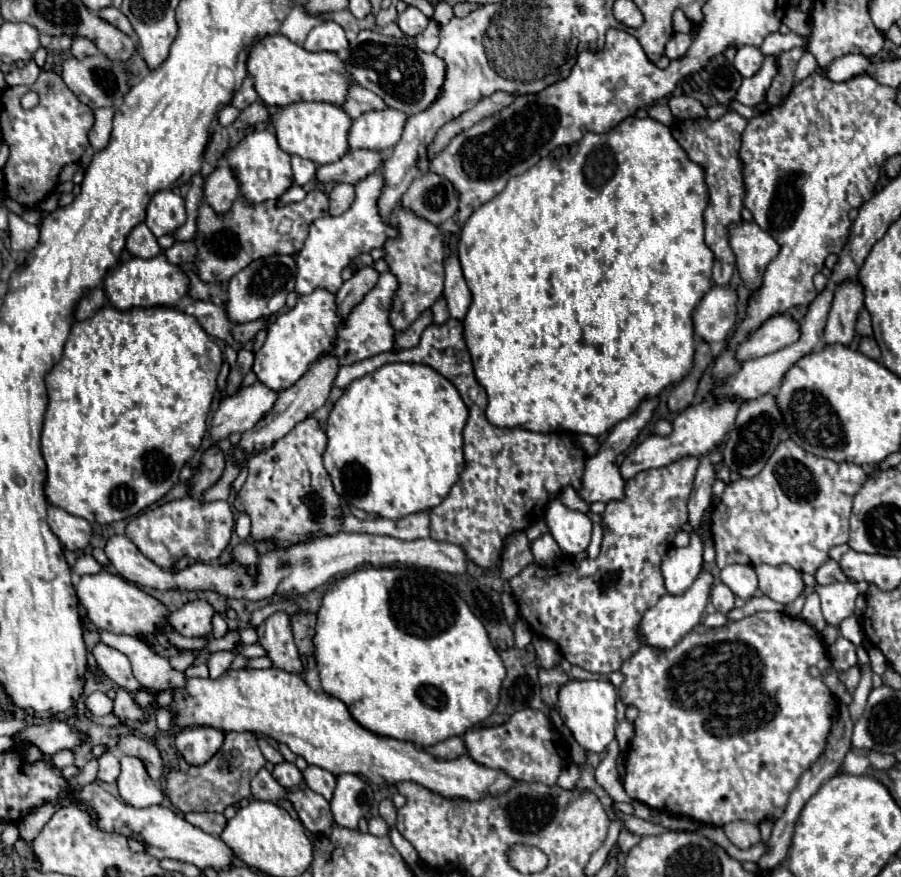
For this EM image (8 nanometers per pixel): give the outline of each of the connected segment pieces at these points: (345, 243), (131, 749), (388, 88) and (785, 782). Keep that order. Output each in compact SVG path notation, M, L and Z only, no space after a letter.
M374 172L368 178L356 182L356 200L342 216L328 216L312 222L310 234L304 242L304 248L300 250L296 258L296 294L310 294L316 288L326 288L330 292L336 292L342 286L342 270L350 264L352 258L370 252L372 248L384 246L386 240L398 238L398 230L384 224L376 210L376 198L380 196L380 190L384 186L382 172Z
M124 736L124 738L120 738L118 748L128 750L128 754L132 754L132 756L138 756L144 762L150 778L154 782L162 782L164 760L162 760L158 748L150 740L144 740L144 738L138 738L138 736Z
M372 30L358 32L356 46L352 48L348 60L344 60L352 78L384 98L390 108L400 110L408 116L422 112L434 104L442 94L446 80L446 62L436 54L422 52L412 38L390 38Z
M756 612L752 616L746 616L738 622L730 622L710 632L692 630L686 634L684 642L668 650L668 654L656 654L656 650L648 650L648 646L642 646L620 668L620 672L624 674L624 682L620 686L620 698L626 704L636 706L640 712L638 718L634 720L636 732L630 742L630 750L626 758L626 778L624 778L626 794L660 812L668 812L674 816L688 816L696 822L710 826L724 826L732 820L752 822L754 826L758 826L764 820L776 822L784 814L788 798L792 790L798 786L800 776L822 756L826 748L826 740L832 730L832 722L838 706L830 688L824 682L824 674L830 668L832 668L830 658L818 630L814 630L802 618L792 618L786 612Z

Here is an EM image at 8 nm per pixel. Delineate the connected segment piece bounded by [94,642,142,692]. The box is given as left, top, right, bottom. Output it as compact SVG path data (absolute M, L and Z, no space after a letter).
M96 644L96 648L94 648L94 658L96 658L96 662L98 662L98 668L112 680L112 682L116 682L120 688L124 688L124 690L128 690L128 692L136 692L136 690L140 690L142 686L140 686L140 682L134 678L134 674L132 674L132 668L130 668L130 660L122 654L122 652L118 652L118 650L114 650L114 648L110 648L110 646L106 646L106 644Z

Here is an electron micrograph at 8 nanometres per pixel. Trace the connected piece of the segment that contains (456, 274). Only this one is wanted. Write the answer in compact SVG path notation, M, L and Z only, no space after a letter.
M452 250L452 254L444 262L446 266L446 278L444 278L444 296L448 302L448 310L452 318L462 320L468 306L470 306L470 290L466 286L466 280L462 276L458 252Z

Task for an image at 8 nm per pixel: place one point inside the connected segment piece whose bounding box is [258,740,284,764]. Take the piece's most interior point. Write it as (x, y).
(270, 753)

